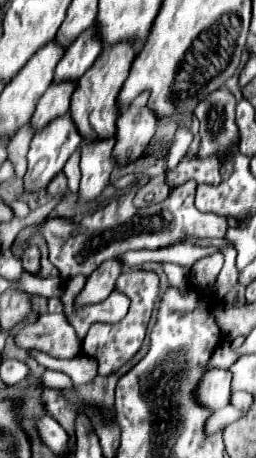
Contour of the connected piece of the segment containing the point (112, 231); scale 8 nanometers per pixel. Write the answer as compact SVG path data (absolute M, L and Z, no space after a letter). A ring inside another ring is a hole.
M188 180L176 186L170 196L162 204L150 204L146 208L136 208L130 202L130 190L100 212L94 212L80 222L72 222L70 218L54 218L42 224L42 236L48 242L48 258L58 268L60 278L66 280L68 276L76 274L92 274L104 260L118 258L128 250L160 250L178 240L186 240L188 236L196 234L200 238L226 238L228 222L216 214L198 212L194 206L194 192L196 180Z

